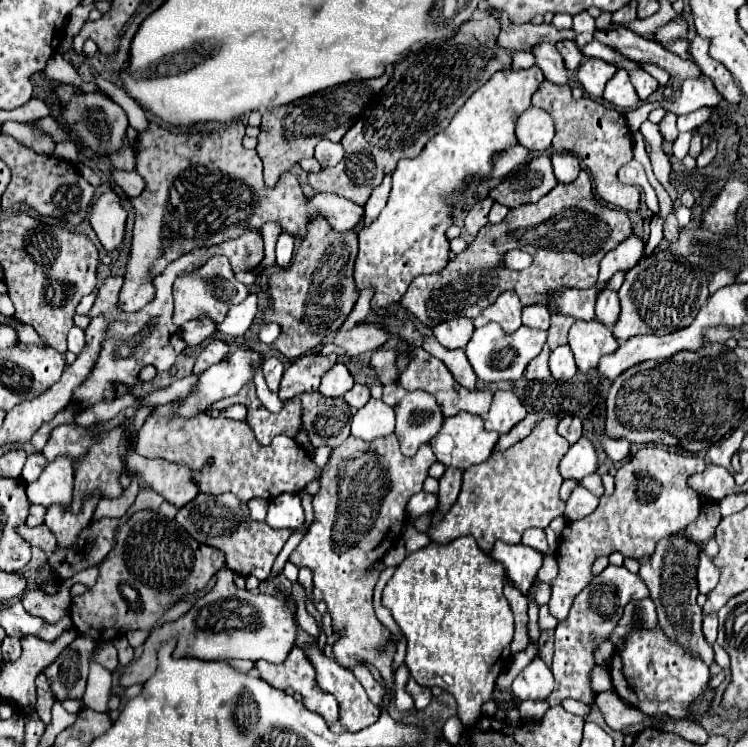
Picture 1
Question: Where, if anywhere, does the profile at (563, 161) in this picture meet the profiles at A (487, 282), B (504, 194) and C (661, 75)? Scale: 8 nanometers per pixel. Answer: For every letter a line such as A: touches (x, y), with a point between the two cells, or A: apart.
A: touches (571, 181)
B: touches (552, 168)
C: apart

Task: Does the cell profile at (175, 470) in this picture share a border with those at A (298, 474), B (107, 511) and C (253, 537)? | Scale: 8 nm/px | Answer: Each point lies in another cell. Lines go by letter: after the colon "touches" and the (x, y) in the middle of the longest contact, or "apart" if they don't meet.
A: touches (174, 461)
B: touches (139, 477)
C: touches (189, 501)

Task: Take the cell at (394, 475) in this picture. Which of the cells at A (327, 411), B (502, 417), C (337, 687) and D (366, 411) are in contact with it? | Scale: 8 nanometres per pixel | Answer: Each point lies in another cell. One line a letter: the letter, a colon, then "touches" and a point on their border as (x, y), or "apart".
A: touches (341, 442)
B: apart
C: touches (341, 664)
D: touches (372, 439)

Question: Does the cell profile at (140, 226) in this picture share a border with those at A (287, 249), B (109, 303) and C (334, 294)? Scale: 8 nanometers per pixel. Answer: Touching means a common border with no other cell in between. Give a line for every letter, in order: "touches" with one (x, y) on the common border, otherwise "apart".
A: touches (289, 233)
B: touches (123, 283)
C: touches (327, 221)

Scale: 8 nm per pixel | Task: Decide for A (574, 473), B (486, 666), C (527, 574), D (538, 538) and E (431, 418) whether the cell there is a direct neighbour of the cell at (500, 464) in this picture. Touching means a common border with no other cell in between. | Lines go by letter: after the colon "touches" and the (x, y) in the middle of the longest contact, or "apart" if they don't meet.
A: touches (559, 462)
B: touches (463, 536)
C: touches (505, 543)
D: touches (528, 529)
E: apart

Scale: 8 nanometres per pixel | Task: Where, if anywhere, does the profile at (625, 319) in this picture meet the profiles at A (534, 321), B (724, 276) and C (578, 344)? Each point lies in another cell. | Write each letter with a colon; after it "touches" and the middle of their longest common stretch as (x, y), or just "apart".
A: apart
B: touches (708, 285)
C: touches (613, 336)

